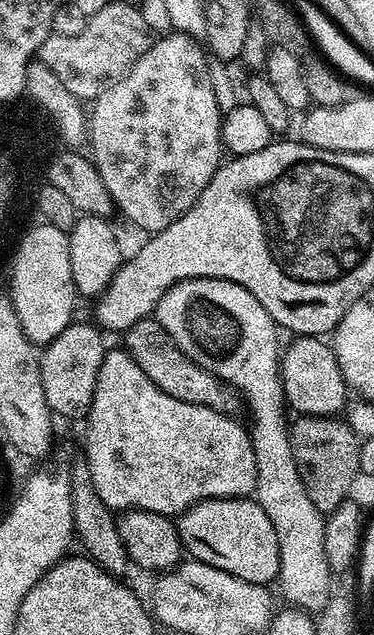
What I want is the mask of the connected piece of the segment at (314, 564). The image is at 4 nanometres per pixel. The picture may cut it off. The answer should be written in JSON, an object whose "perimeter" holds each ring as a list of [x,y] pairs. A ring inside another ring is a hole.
{"perimeter":[[[186,279],[180,283],[174,283],[161,297],[159,304],[155,306],[153,318],[159,322],[161,329],[165,329],[165,333],[169,333],[169,337],[173,337],[177,349],[181,349],[181,353],[185,353],[185,357],[189,357],[189,361],[193,361],[197,365],[201,365],[201,369],[213,373],[222,383],[227,384],[228,387],[238,392],[242,402],[243,399],[247,402],[247,411],[251,414],[252,423],[250,423],[249,427],[251,444],[253,445],[253,453],[257,457],[257,485],[255,486],[253,498],[255,502],[261,505],[261,509],[265,509],[265,514],[269,516],[273,529],[277,529],[277,545],[279,546],[279,577],[277,587],[283,590],[283,595],[291,602],[288,604],[292,608],[308,613],[319,613],[330,599],[333,572],[329,569],[329,561],[325,561],[325,516],[319,512],[317,505],[313,505],[313,501],[309,501],[309,493],[305,493],[305,485],[301,485],[301,473],[297,473],[297,461],[293,461],[289,419],[283,416],[283,407],[285,411],[283,378],[279,375],[279,360],[281,358],[280,328],[276,327],[275,322],[269,317],[267,310],[261,305],[261,301],[257,301],[257,297],[253,297],[253,293],[249,293],[249,289],[245,289],[228,279]]]}

